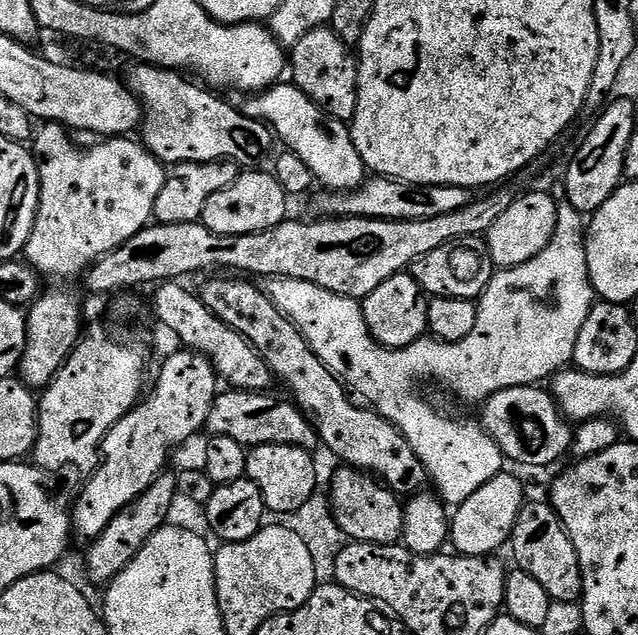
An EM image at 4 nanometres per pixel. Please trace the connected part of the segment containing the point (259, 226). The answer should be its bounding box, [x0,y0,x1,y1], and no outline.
[201,170,288,234]

